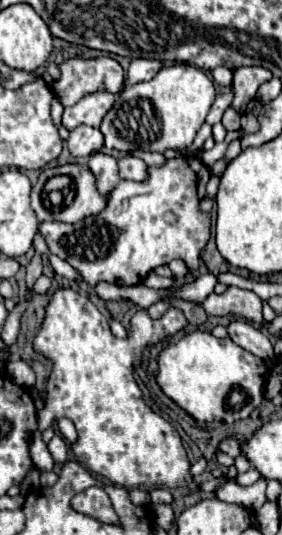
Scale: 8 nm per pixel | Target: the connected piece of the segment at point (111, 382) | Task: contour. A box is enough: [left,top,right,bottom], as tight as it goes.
[33,288,190,488]

